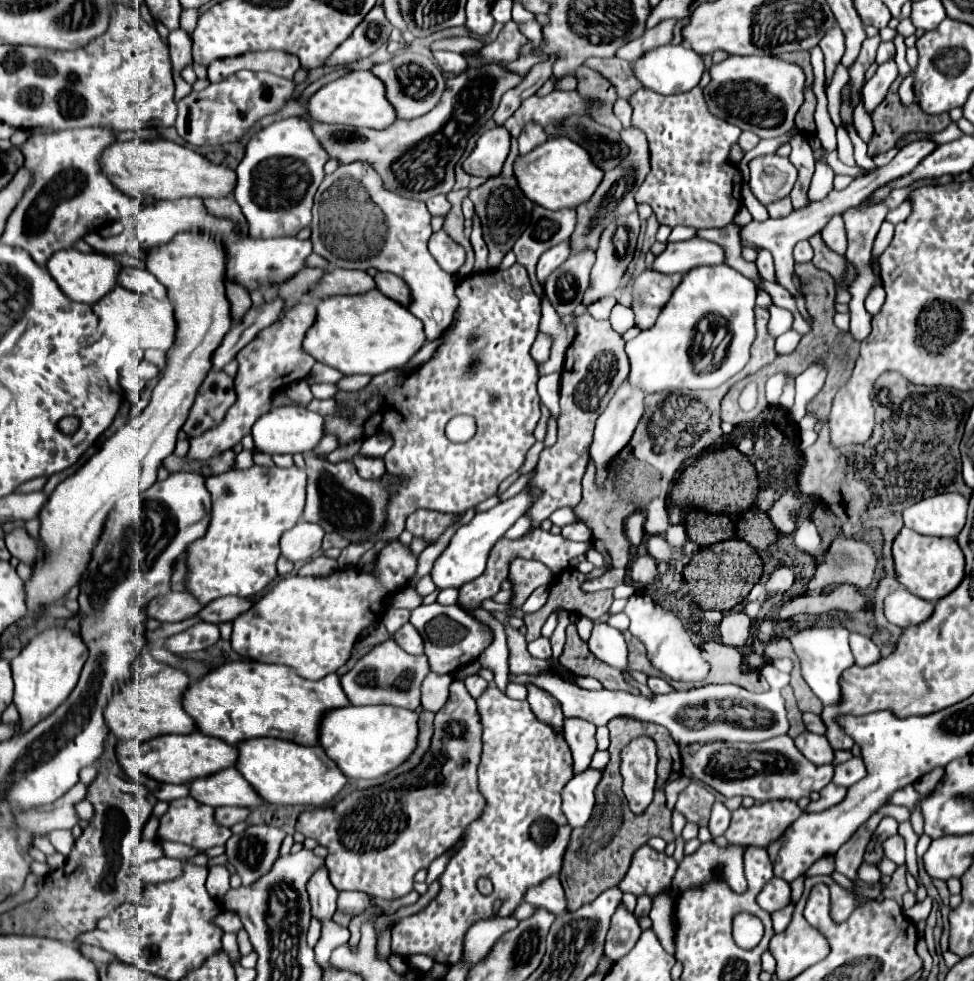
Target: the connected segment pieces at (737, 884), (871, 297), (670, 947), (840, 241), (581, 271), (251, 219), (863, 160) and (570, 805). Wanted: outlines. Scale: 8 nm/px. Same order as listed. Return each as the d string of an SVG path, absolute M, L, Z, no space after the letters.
M706 842L692 856L684 856L676 870L672 888L676 886L676 892L686 892L692 886L702 886L714 878L724 880L730 890L741 894L747 889L743 854L744 846L730 844L728 848L718 848L714 842Z
M876 270L874 276L878 278L878 282L872 286L872 290L866 296L866 310L868 310L868 314L876 314L882 308L884 298L886 298L886 292L884 292L882 282L880 282L880 270Z
M660 894L660 898L654 898L650 920L652 920L652 930L656 932L664 950L668 954L674 954L674 950L676 950L676 946L674 946L676 920L674 920L674 900L670 894Z
M834 216L830 220L830 226L826 226L826 230L822 232L822 240L824 244L834 250L836 254L844 256L846 248L848 248L848 238L846 238L846 230L844 230L844 222L842 216Z
M586 248L572 254L562 266L558 266L546 280L546 296L560 316L572 314L582 304L584 290L588 288L590 270L594 264L594 250Z
M288 118L272 122L254 134L246 146L246 156L242 164L236 168L238 184L234 188L234 198L242 208L252 238L278 238L278 236L296 236L302 228L310 226L312 220L312 200L324 178L324 164L328 162L328 154L312 132L312 126L304 118Z
M853 125L847 126L847 131L854 147L854 159L857 165L867 170L875 169L876 165L868 155L867 144L860 138Z
M584 770L574 776L562 790L562 812L568 818L572 828L582 828L592 814L594 806L594 788L602 778L600 770Z

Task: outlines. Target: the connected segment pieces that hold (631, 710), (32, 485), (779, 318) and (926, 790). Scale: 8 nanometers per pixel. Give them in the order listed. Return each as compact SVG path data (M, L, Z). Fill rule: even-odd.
M542 670L540 674L510 674L510 682L516 684L532 684L540 690L550 692L560 704L564 718L580 718L592 722L594 726L606 726L616 716L632 716L644 722L654 722L672 734L674 742L686 746L690 742L704 740L726 740L726 742L760 742L788 732L788 718L784 708L784 698L780 692L764 692L752 694L740 686L716 686L716 688L694 688L694 690L674 690L664 696L644 698L642 694L630 692L610 692L610 690L582 690L566 682L558 670ZM682 722L690 722L686 730L682 730Z
M34 478L34 480L28 480L28 482L20 484L16 488L16 492L38 492L38 490L44 488L44 484L46 484L46 478Z
M770 306L770 322L768 322L768 330L772 336L780 336L784 332L788 332L792 328L794 316L790 310L786 308L778 308L778 306Z
M931 771L930 773L920 778L917 782L915 782L913 786L920 794L929 794L935 789L943 774L944 772Z

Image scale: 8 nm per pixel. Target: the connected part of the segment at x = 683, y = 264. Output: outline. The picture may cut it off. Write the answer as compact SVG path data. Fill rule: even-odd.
M692 238L668 244L666 250L654 258L652 270L662 274L686 274L696 266L714 266L720 262L724 262L724 250L718 244L702 238Z

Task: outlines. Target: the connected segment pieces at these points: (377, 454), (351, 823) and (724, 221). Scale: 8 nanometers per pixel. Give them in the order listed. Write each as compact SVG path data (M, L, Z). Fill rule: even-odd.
M378 434L374 438L366 438L360 446L360 456L366 456L366 458L382 458L388 450L390 450L392 442L390 442L390 436L388 434Z
M454 680L450 684L448 702L434 716L434 736L430 740L430 750L422 756L416 770L404 772L384 788L368 788L356 792L356 806L350 810L334 810L334 808L312 808L304 810L296 822L296 830L306 838L314 838L320 846L328 848L326 866L330 872L330 880L336 890L360 890L374 898L394 900L406 896L412 890L414 874L422 868L428 868L434 858L442 856L456 840L462 830L478 818L484 806L482 794L478 794L478 778L476 766L480 758L480 732L476 700L470 698L462 680Z
M696 86L694 90L662 96L654 94L652 90L640 88L628 98L632 106L632 128L644 132L650 150L650 174L642 182L640 190L636 192L638 204L650 204L658 222L664 226L692 226L692 228L724 228L732 222L738 208L742 206L742 172L728 160L728 152L742 130L738 126L730 126L720 118L714 118L706 110L706 102L702 98L702 88Z

